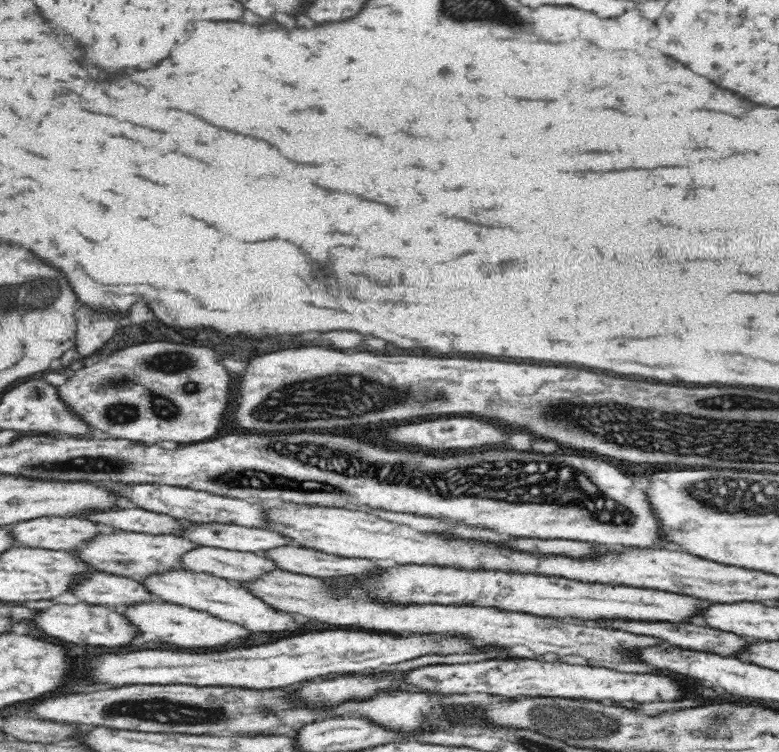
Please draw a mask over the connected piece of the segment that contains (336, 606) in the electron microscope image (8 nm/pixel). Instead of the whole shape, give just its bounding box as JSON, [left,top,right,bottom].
[232,569,670,666]

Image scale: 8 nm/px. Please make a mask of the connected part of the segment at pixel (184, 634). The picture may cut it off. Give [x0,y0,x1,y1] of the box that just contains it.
[113,600,248,646]

